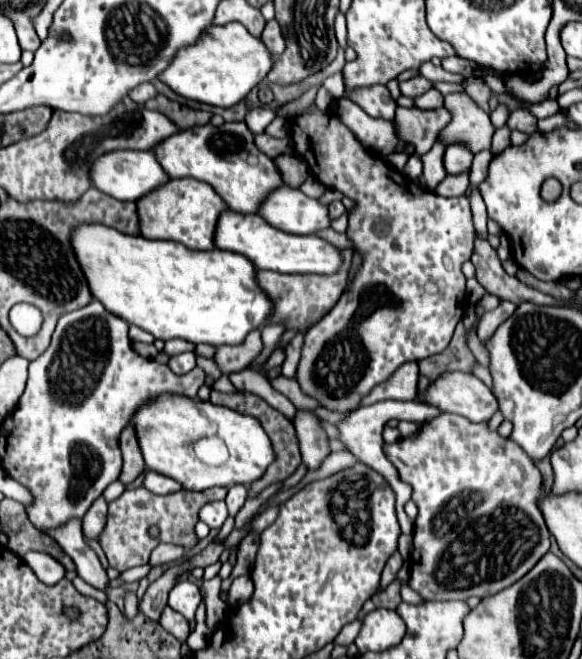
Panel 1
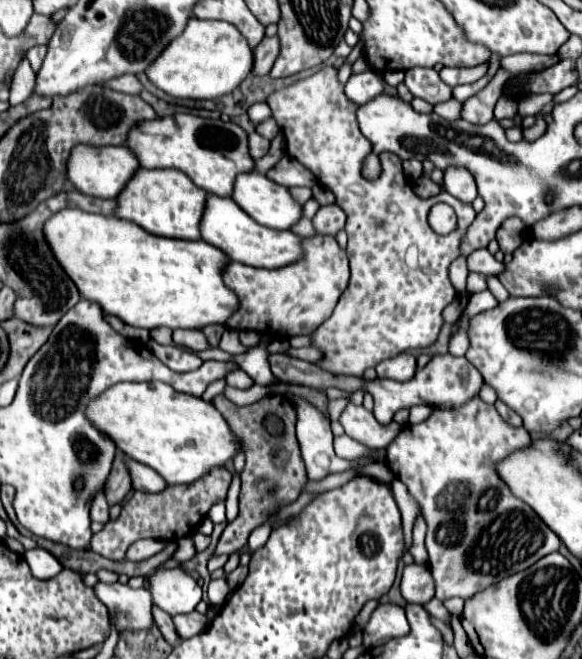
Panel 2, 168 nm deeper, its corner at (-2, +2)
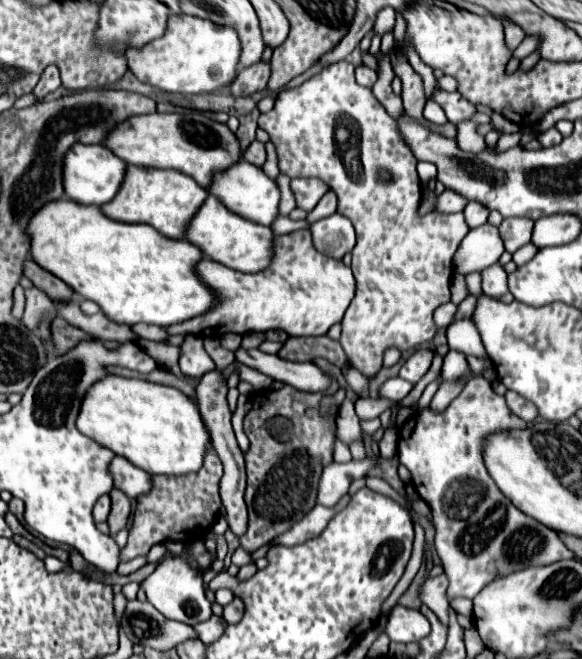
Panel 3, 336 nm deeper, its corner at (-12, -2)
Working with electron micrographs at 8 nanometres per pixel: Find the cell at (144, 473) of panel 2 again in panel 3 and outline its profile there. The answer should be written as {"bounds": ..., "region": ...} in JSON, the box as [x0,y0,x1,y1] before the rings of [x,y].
{"bounds":[108,456,150,500],"region":[[[122,456],[112,458],[108,472],[112,472],[114,488],[120,488],[120,492],[124,492],[130,500],[138,498],[140,494],[148,492],[148,488],[150,488],[150,474],[136,468]]]}

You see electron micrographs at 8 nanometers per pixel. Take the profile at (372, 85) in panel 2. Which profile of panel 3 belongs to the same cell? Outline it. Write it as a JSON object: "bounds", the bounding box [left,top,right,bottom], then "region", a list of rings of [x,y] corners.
{"bounds":[356,64,378,88],"region":[[[364,64],[362,66],[356,66],[356,82],[358,84],[362,84],[366,88],[372,88],[376,80],[378,80],[378,74],[372,68],[368,68]]]}

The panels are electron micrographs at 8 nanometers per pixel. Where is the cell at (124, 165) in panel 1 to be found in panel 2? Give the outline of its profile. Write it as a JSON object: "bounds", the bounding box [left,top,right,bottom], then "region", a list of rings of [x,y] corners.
{"bounds":[68,144,140,198],"region":[[[78,144],[78,148],[72,150],[70,164],[68,164],[68,178],[74,184],[76,190],[98,196],[98,198],[116,198],[126,184],[134,178],[138,172],[140,162],[130,152],[128,146],[102,146],[102,148],[90,148],[86,144]]]}

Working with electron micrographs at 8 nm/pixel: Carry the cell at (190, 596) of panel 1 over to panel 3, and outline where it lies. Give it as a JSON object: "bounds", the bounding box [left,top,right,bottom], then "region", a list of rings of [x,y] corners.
{"bounds":[140,556,212,626],"region":[[[174,556],[164,558],[156,566],[156,570],[146,580],[140,582],[140,586],[146,592],[148,602],[170,620],[178,620],[178,622],[194,626],[212,616],[210,602],[202,588],[202,570],[192,568],[184,558],[174,558]]]}

